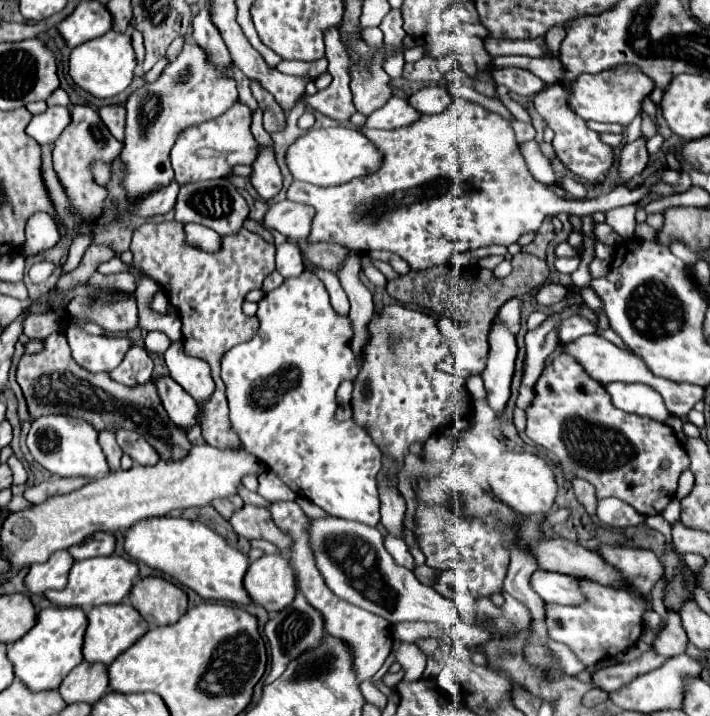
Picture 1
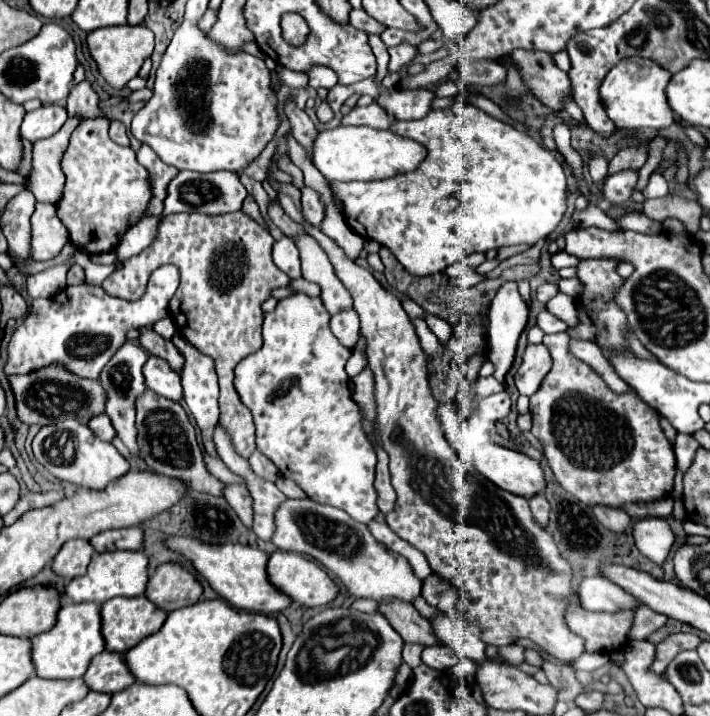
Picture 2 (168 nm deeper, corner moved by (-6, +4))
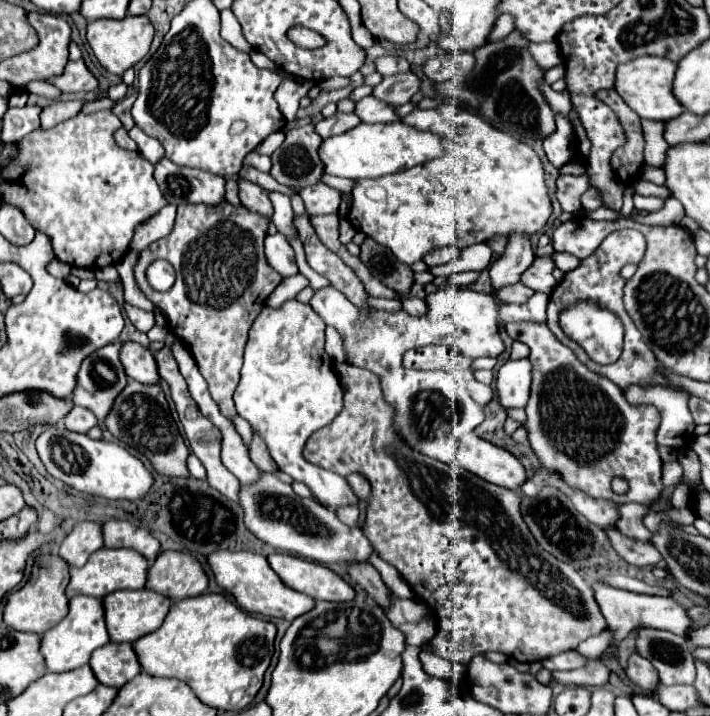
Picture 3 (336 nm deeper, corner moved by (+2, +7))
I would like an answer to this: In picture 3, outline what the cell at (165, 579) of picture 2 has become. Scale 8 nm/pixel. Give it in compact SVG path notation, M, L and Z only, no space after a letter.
M163 551L149 569L147 589L157 591L173 601L201 595L209 577L203 565L187 551Z

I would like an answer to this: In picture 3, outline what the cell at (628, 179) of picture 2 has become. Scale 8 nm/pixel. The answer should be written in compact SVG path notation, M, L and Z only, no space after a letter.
M587 189L581 195L581 207L585 211L593 211L593 209L599 209L601 207L601 201L597 201L597 193L593 193L593 189Z

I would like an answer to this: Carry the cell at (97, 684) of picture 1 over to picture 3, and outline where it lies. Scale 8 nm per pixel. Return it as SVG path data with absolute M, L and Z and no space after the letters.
M131 643L103 645L93 653L93 661L89 665L99 683L117 689L141 673L141 665Z

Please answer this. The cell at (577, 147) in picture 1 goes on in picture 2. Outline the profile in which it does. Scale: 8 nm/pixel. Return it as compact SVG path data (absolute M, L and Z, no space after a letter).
M511 52L515 68L527 88L547 106L555 110L565 108L565 100L573 98L569 76L559 70L547 52Z

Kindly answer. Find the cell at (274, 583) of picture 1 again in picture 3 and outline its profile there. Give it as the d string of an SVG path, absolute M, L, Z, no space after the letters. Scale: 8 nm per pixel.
M273 553L267 557L273 571L279 579L295 589L301 591L315 601L349 601L355 599L355 589L339 577L335 571L327 569L325 565L311 563L293 555Z

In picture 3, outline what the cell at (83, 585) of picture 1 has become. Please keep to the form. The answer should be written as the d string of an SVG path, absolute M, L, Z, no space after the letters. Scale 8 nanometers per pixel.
M103 547L97 553L93 553L83 567L71 569L67 597L71 599L75 595L91 595L91 597L101 599L107 593L113 593L119 589L141 589L141 587L145 587L145 581L147 581L147 569L149 569L149 563L145 557L141 557L141 553L137 553L133 549Z

